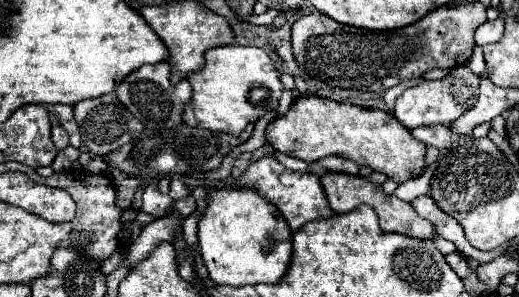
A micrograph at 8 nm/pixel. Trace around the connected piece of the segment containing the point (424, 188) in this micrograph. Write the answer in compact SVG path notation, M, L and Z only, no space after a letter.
M436 162L430 164L420 178L414 178L414 180L408 180L408 182L404 182L404 184L398 184L398 188L396 188L394 194L396 194L400 200L406 200L406 202L412 202L414 198L418 198L418 196L422 196L422 194L428 194L428 186L430 186L434 168L436 168Z

